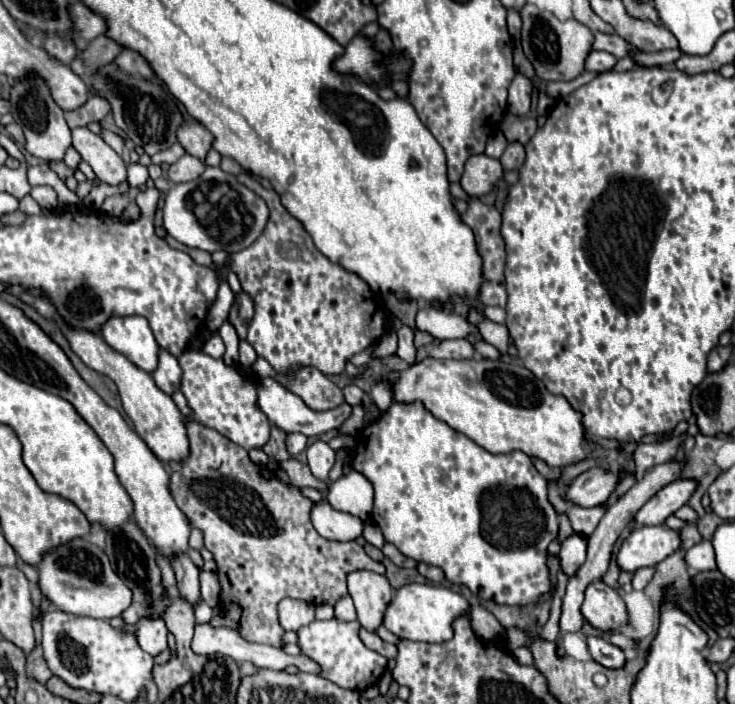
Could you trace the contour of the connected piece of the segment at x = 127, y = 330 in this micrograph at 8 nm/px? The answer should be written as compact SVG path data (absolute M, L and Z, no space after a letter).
M142 316L110 318L102 328L102 338L118 354L126 356L134 366L152 374L158 366L160 346Z

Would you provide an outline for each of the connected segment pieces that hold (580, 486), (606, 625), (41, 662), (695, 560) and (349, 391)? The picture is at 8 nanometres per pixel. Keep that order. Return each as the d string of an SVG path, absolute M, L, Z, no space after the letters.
M594 466L576 476L564 490L564 500L582 508L600 506L618 486L618 478L610 468Z
M602 580L588 584L580 610L582 616L600 630L616 630L628 622L628 612L622 596Z
M42 648L30 652L28 662L26 662L26 676L30 676L32 680L38 680L40 684L46 684L50 680L52 672L46 666L46 660L42 656Z
M702 540L700 544L692 546L686 552L686 562L692 570L696 572L710 572L716 568L716 560L714 560L714 548L708 540Z
M348 384L348 386L344 388L344 398L346 398L346 402L348 402L350 406L362 404L362 396L364 396L364 392L362 392L358 386L354 386L354 384Z

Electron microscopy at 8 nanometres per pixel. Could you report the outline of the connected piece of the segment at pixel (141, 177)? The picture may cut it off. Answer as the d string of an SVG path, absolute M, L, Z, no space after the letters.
M128 164L128 184L130 186L142 186L148 180L148 170L140 164Z

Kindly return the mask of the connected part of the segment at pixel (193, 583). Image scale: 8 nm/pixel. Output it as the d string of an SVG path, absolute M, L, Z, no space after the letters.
M182 554L182 556L176 556L172 558L172 568L176 572L176 588L180 592L180 596L196 606L198 602L202 602L202 596L200 596L200 582L198 582L198 574L200 570L192 564L192 560L188 558L188 554Z

